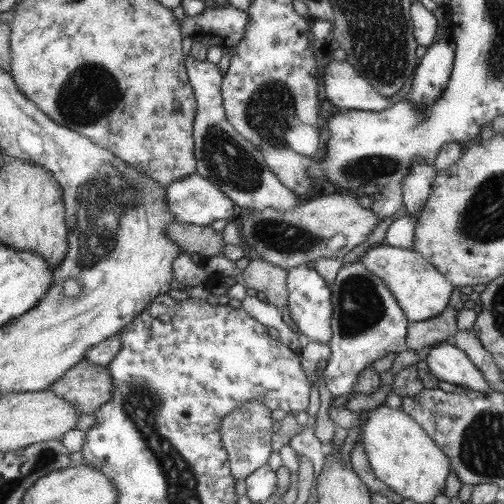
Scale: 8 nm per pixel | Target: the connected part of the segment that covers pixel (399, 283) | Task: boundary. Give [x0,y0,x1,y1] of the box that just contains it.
[358,244,455,323]

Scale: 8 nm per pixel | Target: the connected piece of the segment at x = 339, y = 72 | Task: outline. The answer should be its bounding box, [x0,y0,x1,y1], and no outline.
[323,58,389,112]

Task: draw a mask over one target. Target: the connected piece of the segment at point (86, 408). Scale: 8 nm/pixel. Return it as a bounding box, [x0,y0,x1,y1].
[48,359,114,416]

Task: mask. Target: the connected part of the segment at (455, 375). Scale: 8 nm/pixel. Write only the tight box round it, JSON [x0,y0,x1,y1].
[425,342,490,393]

